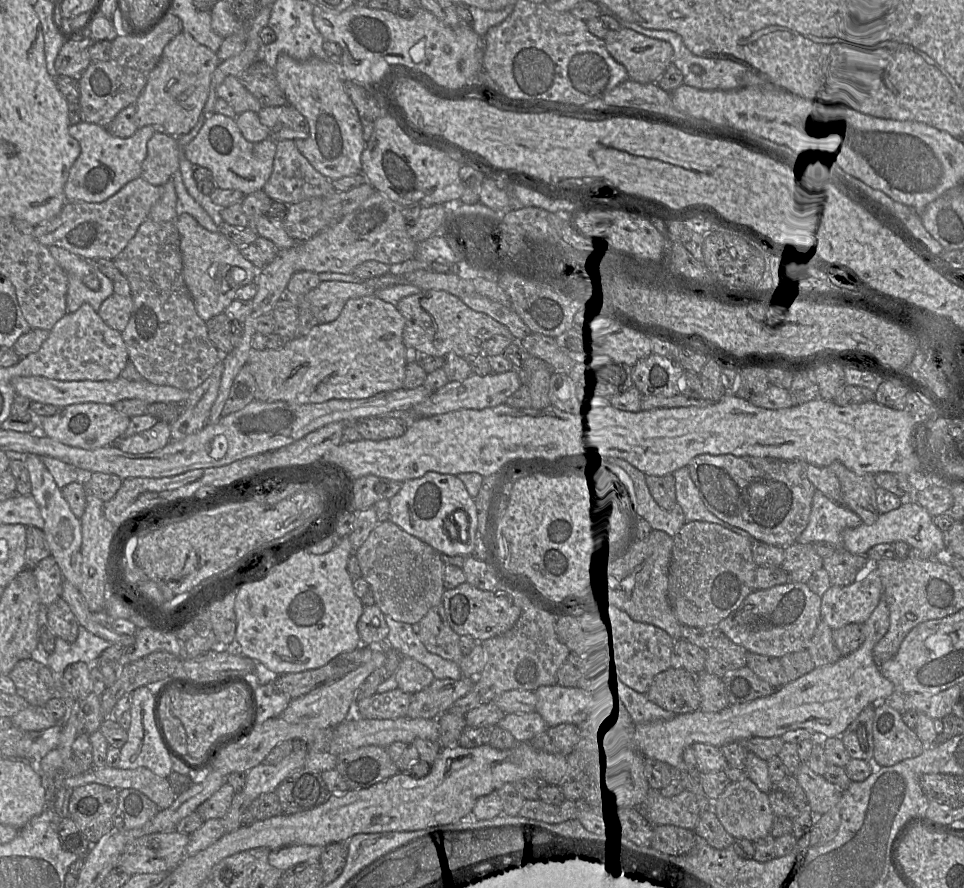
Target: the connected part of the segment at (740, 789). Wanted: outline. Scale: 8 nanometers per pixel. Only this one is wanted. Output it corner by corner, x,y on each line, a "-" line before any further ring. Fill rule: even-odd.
748,777
731,781
724,791
711,802
711,808
725,830
736,838
745,838
755,842
769,836
774,813
768,795
761,791

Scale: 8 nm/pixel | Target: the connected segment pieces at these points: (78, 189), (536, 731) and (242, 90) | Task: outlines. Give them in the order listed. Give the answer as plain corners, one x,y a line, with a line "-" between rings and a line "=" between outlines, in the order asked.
80,122
69,126
69,134
78,141
81,153
72,165
68,179
64,186
67,202
101,203
116,194
128,182
141,176
142,164
147,156
147,144
156,132
155,127
147,125
138,128
134,135
129,138
118,138
111,135
105,127
=
536,711
506,714
497,726
509,731
517,742
530,741
548,729
547,723
=
228,76
217,87
218,98
226,101
237,115
245,111
258,113
263,107
260,101
253,96
236,76

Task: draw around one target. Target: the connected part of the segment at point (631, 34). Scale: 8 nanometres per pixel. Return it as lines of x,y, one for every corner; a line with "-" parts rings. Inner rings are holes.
630,28
608,30
605,45
610,55
625,67
629,79
642,84
656,83
672,64
673,47
665,40
652,38

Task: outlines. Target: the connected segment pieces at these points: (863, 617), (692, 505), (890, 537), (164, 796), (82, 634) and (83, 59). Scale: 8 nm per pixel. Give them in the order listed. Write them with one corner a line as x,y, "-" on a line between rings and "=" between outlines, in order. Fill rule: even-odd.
870,567
853,583
827,589
821,596
821,618
832,630
850,623
865,623
882,597
879,572
=
688,466
676,470
673,475
675,478
676,500
683,509
686,522
706,521
715,523
734,533
750,538
753,542
757,541
745,530
724,522
707,509
699,490
690,476
=
917,502
903,503
897,509
880,514
875,523
862,523
858,527
845,529
842,534
842,548
856,555
866,555
868,550
877,544
896,541
910,545
914,557
942,559
946,549
944,532
935,525
933,516
=
143,767
136,769
93,768
75,777
65,779
65,787
75,788
97,783
118,790
130,788
146,795
159,809
166,809
175,801
178,792
167,777
156,775
=
80,626
77,639
72,643
56,637
54,651
48,656
43,656
43,660
53,674
59,675
60,678
70,664
84,662
93,665
98,663
100,655
110,645
112,644
107,640
=
86,36
81,40
74,40
63,44
54,64
58,75
79,80
91,63
89,50
95,42
99,41
93,41

